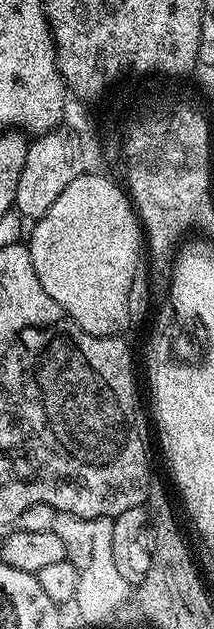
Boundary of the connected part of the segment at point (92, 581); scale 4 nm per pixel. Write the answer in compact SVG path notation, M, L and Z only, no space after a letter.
M56 514L53 521L53 531L57 533L57 537L61 537L61 541L65 541L65 545L69 549L69 558L77 569L78 593L75 595L74 606L78 607L96 607L102 609L107 603L111 603L116 609L121 609L127 599L132 596L133 587L125 581L125 577L121 577L121 572L117 570L117 565L113 561L113 525L110 519L86 519L85 517L77 517L76 515Z

